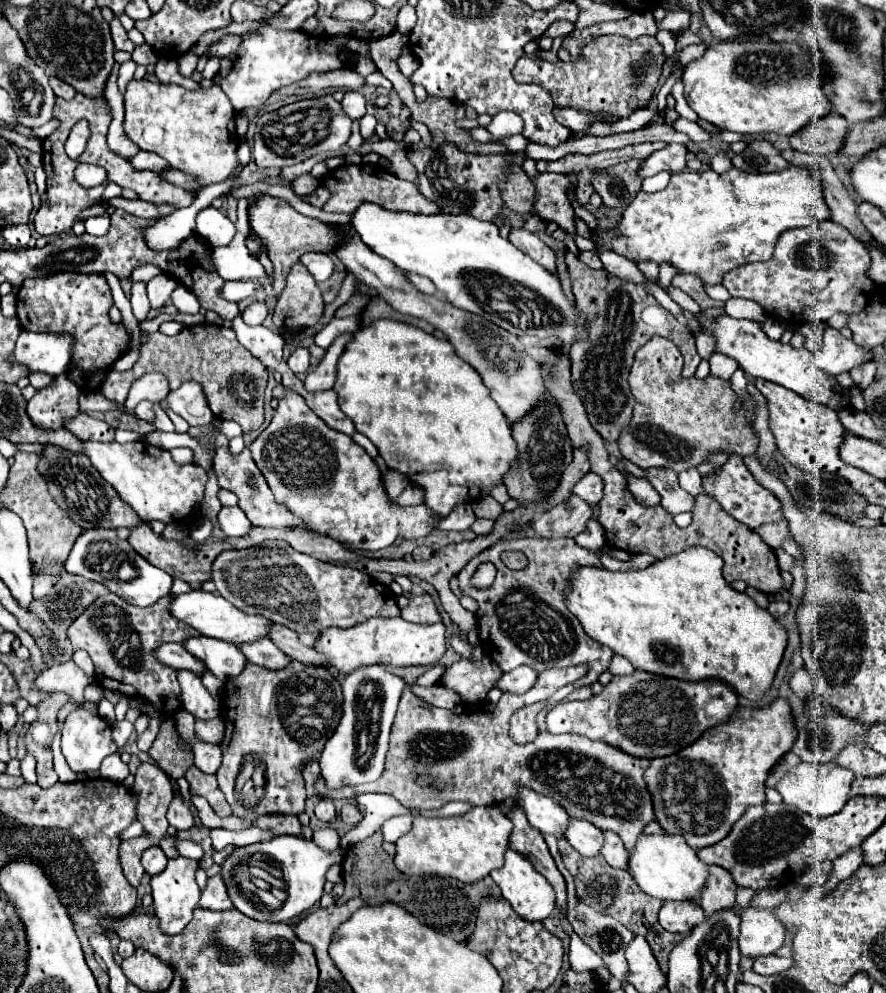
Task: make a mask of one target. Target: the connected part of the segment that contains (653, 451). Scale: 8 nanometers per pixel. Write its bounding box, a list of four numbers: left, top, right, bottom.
[618,337,758,473]

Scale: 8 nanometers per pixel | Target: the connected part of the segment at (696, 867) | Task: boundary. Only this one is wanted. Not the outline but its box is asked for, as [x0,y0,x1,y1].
[628,833,708,901]

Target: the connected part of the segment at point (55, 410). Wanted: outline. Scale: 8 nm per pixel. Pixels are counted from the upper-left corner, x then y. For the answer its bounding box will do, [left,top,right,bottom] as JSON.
[28,373,78,427]

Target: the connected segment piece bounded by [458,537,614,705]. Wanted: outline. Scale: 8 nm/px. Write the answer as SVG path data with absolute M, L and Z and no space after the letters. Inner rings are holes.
M520 537L520 539L500 539L496 545L478 553L470 563L458 573L458 585L462 595L478 601L476 621L482 651L500 665L502 671L512 671L518 665L528 665L534 671L544 671L550 667L574 667L588 665L588 673L550 697L550 705L560 703L572 689L590 685L598 681L598 675L608 669L608 661L614 655L608 647L600 645L588 637L578 623L578 619L566 609L562 597L562 585L570 571L578 565L600 565L596 553L580 547L574 539L540 539L540 537ZM506 549L518 549L528 555L528 567L522 571L512 571L500 561L500 553ZM484 561L496 565L498 575L494 583L478 591L470 587L470 575Z

